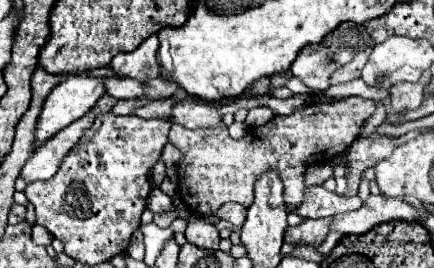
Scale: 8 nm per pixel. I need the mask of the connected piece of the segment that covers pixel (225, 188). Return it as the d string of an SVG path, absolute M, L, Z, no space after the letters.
M343 98L343 100L333 100L327 104L307 104L299 110L295 110L289 116L273 116L267 124L257 126L257 128L247 128L245 136L235 140L227 134L227 126L219 124L217 128L199 128L199 130L189 130L183 128L181 124L173 124L169 132L171 144L175 144L183 152L183 160L179 164L179 198L185 202L185 206L197 214L197 216L211 216L215 214L225 202L237 202L241 206L253 204L253 184L261 172L267 172L273 168L277 176L281 176L283 182L283 196L285 196L285 206L289 206L289 212L293 212L305 196L305 170L315 164L315 162L325 162L333 156L341 156L347 152L351 142L361 134L361 126L367 122L367 118L375 112L375 102L365 100L365 98Z

